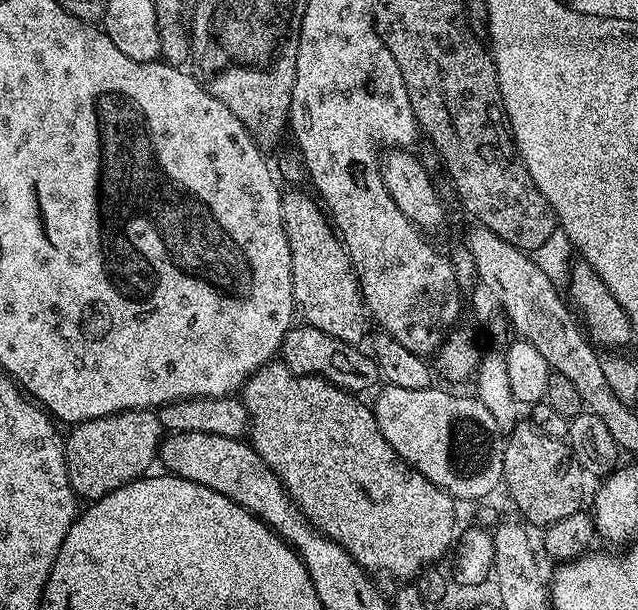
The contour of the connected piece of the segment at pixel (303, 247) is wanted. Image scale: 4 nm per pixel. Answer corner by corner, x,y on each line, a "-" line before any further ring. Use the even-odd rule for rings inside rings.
298,188
287,189
282,195
282,215
284,216
284,232
288,236
288,248
292,252
292,292
295,307
304,317
305,325
320,328
320,332
328,332
328,336
336,336
342,342
361,343
366,334
368,311
358,291
358,278
350,269
350,258
346,247
342,245
325,209
313,197
301,194

